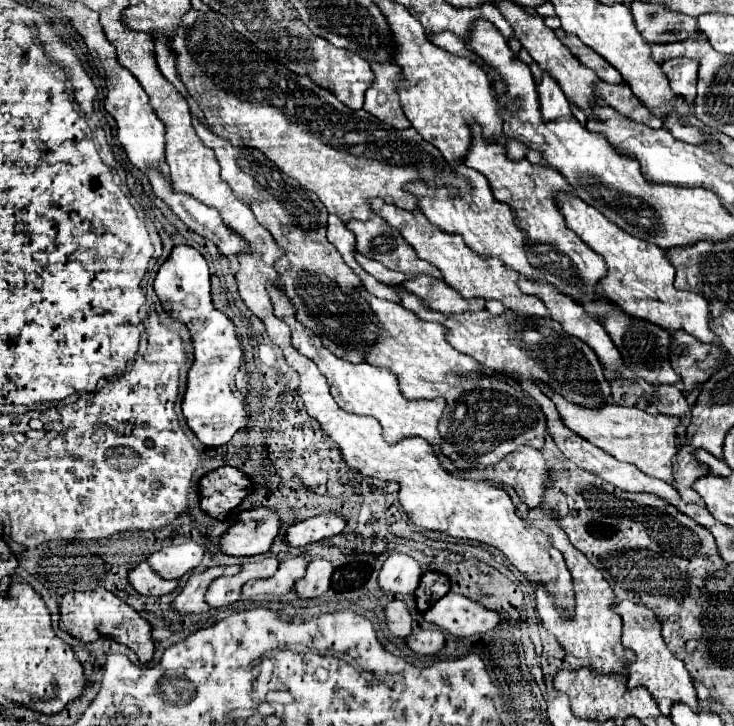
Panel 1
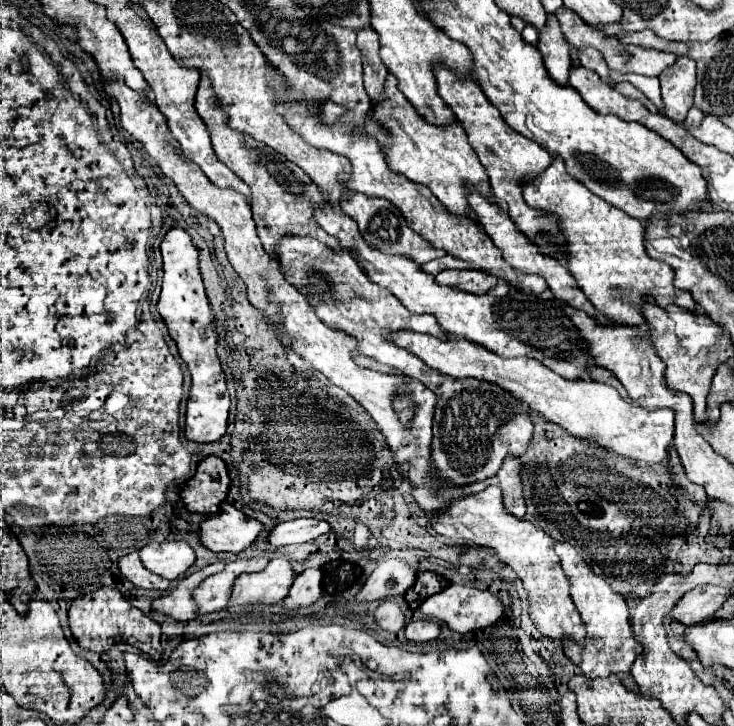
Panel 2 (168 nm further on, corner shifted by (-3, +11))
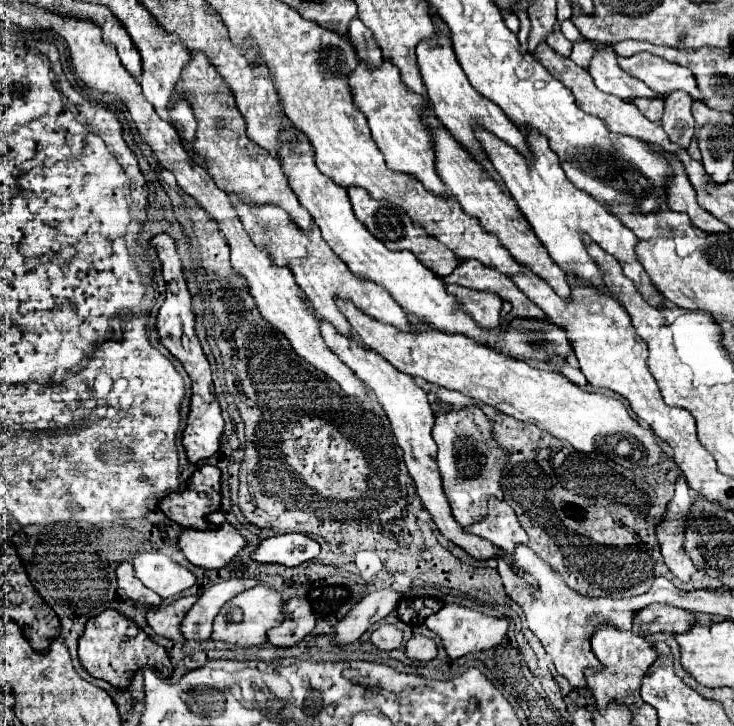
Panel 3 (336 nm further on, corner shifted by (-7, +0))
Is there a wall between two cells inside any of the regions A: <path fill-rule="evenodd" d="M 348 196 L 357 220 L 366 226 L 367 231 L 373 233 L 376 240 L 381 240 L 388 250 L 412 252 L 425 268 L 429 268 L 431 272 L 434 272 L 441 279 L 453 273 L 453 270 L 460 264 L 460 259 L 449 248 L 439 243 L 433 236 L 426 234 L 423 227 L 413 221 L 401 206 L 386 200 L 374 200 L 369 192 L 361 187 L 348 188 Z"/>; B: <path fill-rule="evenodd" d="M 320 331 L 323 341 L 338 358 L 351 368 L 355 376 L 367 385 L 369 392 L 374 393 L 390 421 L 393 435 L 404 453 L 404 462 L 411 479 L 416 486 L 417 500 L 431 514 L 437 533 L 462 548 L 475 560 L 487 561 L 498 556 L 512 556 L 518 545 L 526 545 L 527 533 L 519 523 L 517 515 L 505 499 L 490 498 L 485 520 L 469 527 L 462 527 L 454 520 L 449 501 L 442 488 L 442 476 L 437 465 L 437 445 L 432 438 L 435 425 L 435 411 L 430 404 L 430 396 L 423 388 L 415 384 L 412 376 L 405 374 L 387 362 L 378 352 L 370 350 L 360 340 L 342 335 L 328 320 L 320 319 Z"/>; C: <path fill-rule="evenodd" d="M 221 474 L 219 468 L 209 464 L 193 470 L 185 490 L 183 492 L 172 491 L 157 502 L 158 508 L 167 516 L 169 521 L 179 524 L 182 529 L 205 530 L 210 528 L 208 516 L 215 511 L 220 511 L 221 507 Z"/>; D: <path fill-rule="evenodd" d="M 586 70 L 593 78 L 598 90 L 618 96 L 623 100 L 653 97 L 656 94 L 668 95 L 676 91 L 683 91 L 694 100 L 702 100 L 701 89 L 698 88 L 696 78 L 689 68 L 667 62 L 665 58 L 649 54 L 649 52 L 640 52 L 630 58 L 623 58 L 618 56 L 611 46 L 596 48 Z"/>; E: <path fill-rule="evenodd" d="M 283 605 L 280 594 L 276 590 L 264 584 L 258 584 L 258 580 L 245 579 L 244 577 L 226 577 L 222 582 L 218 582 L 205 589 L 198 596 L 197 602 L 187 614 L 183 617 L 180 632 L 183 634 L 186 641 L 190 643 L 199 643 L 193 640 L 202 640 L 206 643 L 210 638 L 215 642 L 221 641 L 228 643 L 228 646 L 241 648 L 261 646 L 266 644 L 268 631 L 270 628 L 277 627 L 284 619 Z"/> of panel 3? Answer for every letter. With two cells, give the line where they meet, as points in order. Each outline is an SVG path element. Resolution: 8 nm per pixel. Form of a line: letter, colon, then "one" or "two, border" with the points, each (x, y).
A: one
B: two, border (464, 527), (466, 531), (494, 543), (505, 555)
C: one
D: two, border (618, 56), (616, 58), (617, 63), (626, 72), (643, 81), (656, 93)
E: two, border (258, 584), (241, 591), (220, 608), (213, 618), (210, 637)

